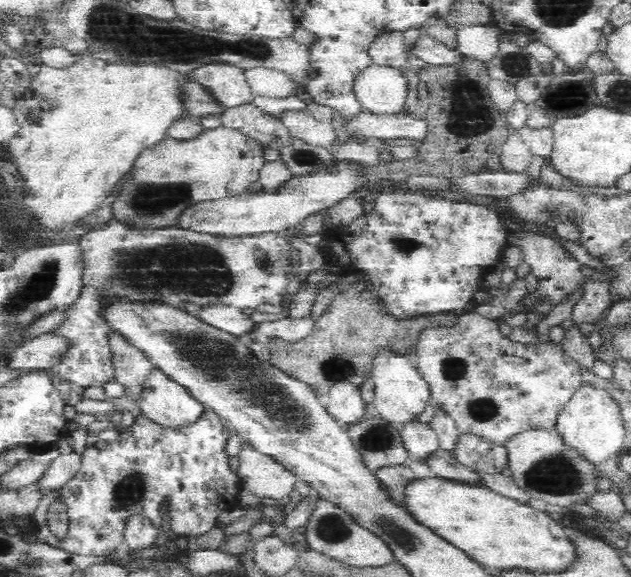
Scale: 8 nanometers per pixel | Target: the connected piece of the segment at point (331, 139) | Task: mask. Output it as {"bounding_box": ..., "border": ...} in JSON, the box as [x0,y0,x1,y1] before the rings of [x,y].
{"bounding_box":[281,112,336,148],"border":[[[287,112],[281,118],[292,137],[300,138],[310,146],[328,148],[336,142],[336,130],[332,123],[320,122],[309,113]]]}

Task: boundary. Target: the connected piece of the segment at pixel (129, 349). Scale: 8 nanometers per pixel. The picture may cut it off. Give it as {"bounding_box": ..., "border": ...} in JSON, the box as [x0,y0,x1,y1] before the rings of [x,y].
{"bounding_box":[108,332,154,389],"border":[[[108,332],[108,347],[110,347],[110,365],[113,370],[113,381],[125,389],[129,386],[142,385],[147,374],[154,366],[144,356],[144,353],[134,346],[120,334]]]}

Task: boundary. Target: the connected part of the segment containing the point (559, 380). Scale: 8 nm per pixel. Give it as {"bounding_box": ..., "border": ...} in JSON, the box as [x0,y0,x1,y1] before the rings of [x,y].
{"bounding_box":[411,312,584,444],"border":[[[466,312],[466,314],[460,313],[458,322],[454,322],[454,324],[446,326],[437,324],[436,328],[424,328],[422,332],[419,332],[418,340],[413,349],[414,354],[411,354],[411,357],[414,362],[416,362],[416,367],[422,374],[424,380],[428,382],[430,391],[432,391],[432,398],[429,402],[430,406],[442,407],[446,410],[456,421],[461,433],[470,432],[488,440],[497,441],[498,444],[505,444],[509,438],[530,428],[554,428],[562,407],[568,402],[568,399],[574,394],[574,391],[584,383],[584,380],[582,380],[580,365],[574,359],[566,356],[566,353],[564,353],[559,343],[553,343],[550,340],[541,343],[531,342],[529,344],[512,342],[510,337],[502,335],[498,326],[499,321],[485,318],[476,312]]]}

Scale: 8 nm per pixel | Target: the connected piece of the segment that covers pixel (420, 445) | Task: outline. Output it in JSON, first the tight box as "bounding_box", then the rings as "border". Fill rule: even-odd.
{"bounding_box":[399,420,439,460],"border":[[[414,420],[405,424],[399,433],[402,435],[402,442],[409,450],[410,456],[416,460],[423,460],[439,448],[437,432],[429,423]]]}

